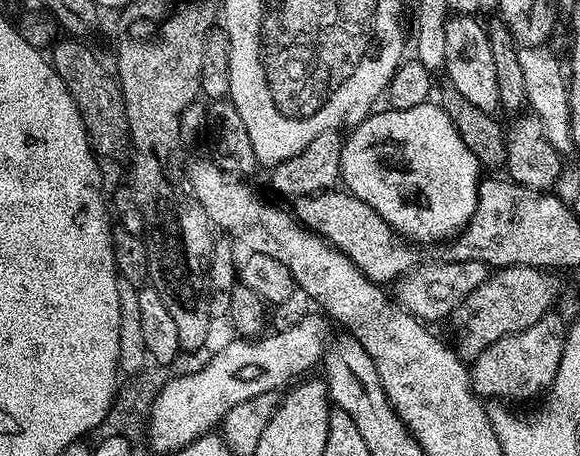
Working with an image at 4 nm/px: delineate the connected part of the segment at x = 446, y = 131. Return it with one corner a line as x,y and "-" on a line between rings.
428,100
417,104
417,108
384,108
383,111
372,112
341,142
339,173
342,185
347,185
344,187
354,198
369,204
369,208
373,208
381,220
390,224
396,234
415,244
438,243
440,240
454,238
463,227
471,223
479,203
479,160
462,140
446,109
442,105
434,106
433,103

